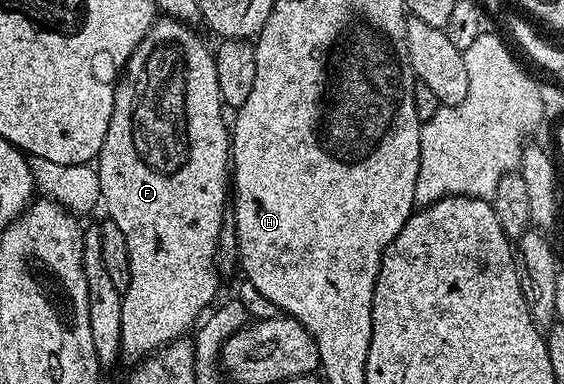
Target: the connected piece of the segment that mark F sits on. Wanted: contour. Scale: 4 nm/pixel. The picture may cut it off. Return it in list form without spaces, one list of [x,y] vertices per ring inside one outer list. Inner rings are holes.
[[[155,19],[148,34],[144,34],[144,38],[131,54],[130,61],[122,69],[118,82],[114,86],[114,105],[112,106],[112,118],[108,122],[108,134],[104,134],[104,148],[100,149],[96,157],[100,200],[103,205],[106,203],[105,215],[113,224],[120,226],[120,230],[124,234],[124,242],[128,242],[130,281],[126,291],[122,293],[122,309],[120,310],[120,342],[123,357],[145,358],[151,352],[163,348],[165,344],[183,339],[187,335],[186,331],[191,327],[190,332],[199,323],[203,313],[215,303],[215,301],[213,302],[214,295],[218,292],[218,279],[220,279],[217,262],[218,239],[224,227],[222,219],[225,216],[227,219],[228,216],[228,173],[232,168],[232,132],[228,127],[228,120],[222,117],[224,103],[217,81],[215,53],[211,46],[209,48],[194,32],[197,31],[191,25],[181,24],[178,20]]]

